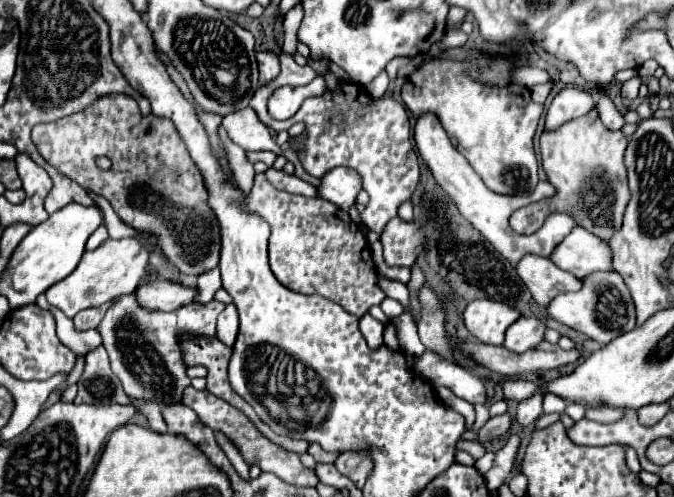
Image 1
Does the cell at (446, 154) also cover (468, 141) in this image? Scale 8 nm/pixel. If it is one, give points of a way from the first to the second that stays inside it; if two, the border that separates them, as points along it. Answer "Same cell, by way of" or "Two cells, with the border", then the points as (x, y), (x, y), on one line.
Two cells, with the border (442, 125), (452, 145), (457, 147), (457, 150), (463, 152), (464, 157), (474, 170)

